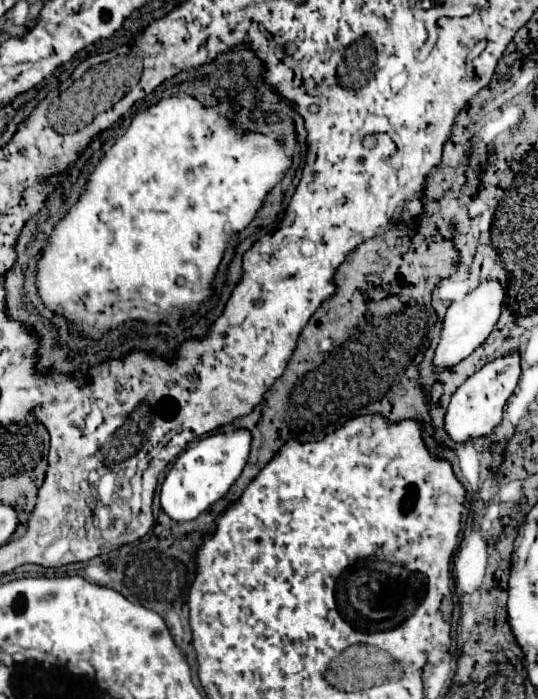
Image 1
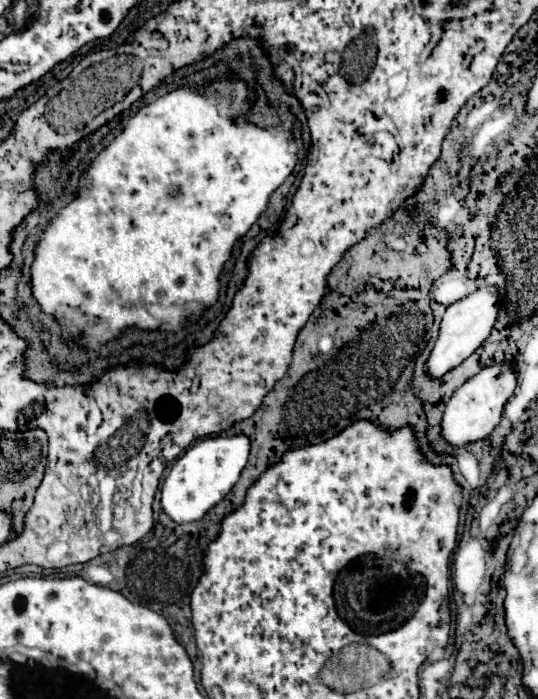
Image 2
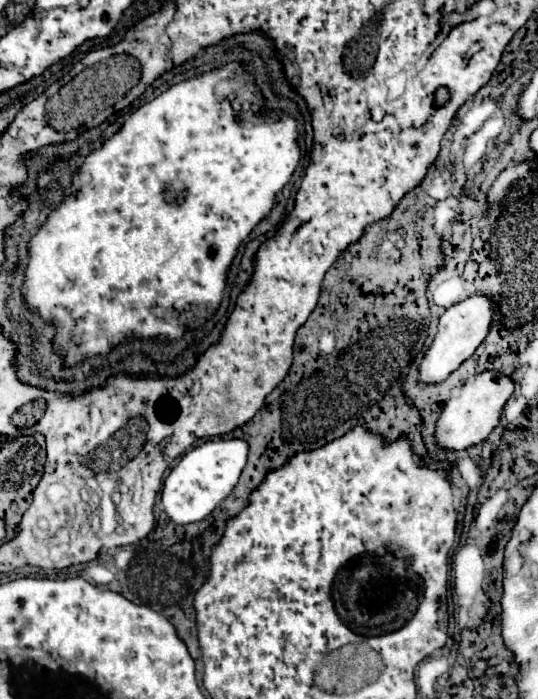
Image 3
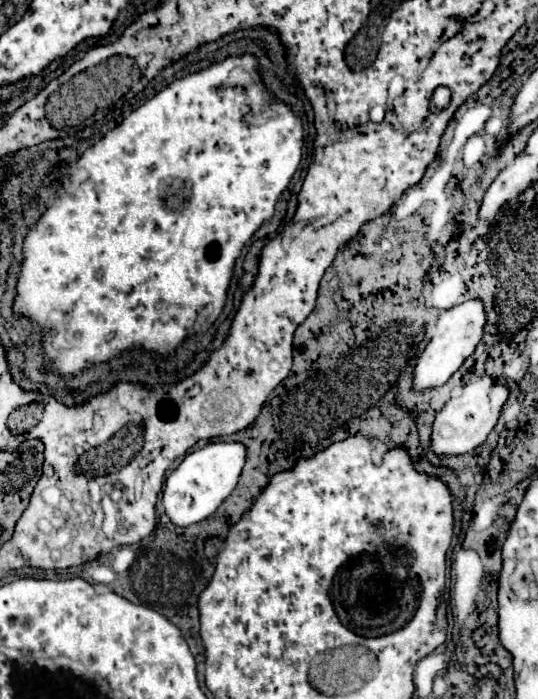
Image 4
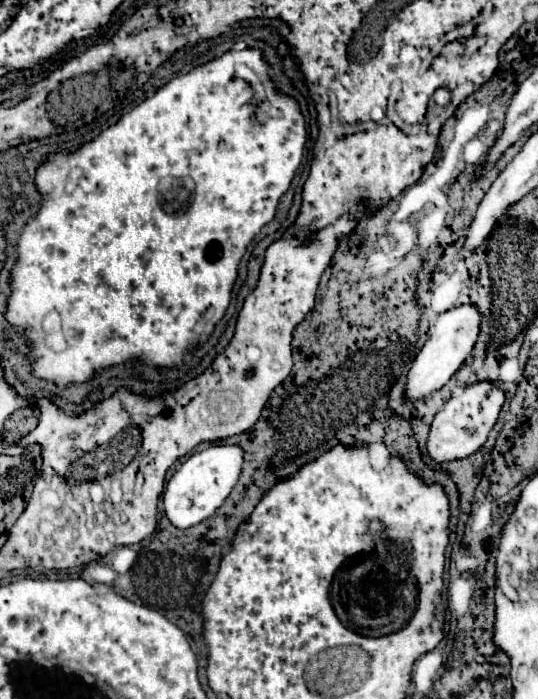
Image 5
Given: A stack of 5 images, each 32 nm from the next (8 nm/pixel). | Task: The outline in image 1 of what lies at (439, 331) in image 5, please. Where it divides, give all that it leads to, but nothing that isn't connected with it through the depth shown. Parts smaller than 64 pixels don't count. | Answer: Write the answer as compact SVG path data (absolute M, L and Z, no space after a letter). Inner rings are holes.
M496 280L484 282L474 292L466 294L462 300L452 302L450 308L446 310L440 342L438 342L434 358L432 358L434 370L444 372L444 370L456 366L458 362L462 362L464 358L468 358L490 336L496 320L500 318L502 306L504 306L504 292L502 292L502 300L500 300L500 282L496 282Z

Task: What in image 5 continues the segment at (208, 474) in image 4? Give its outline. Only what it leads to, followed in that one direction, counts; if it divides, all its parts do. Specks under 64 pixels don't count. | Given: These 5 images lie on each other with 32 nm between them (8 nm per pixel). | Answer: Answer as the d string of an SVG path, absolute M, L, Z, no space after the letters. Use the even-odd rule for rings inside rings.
M214 444L202 452L188 456L188 460L168 480L164 490L164 512L168 520L176 528L186 530L210 518L236 486L242 462L244 462L242 450L238 446L226 446L226 444Z

